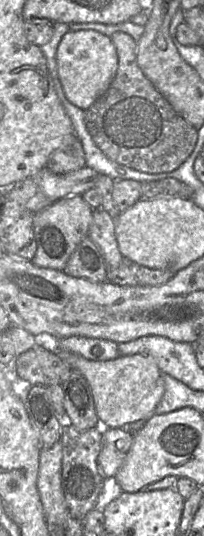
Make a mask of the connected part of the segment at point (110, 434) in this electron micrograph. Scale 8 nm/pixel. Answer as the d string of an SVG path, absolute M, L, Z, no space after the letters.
M106 428L101 434L98 470L104 478L116 475L132 446L133 435L122 428Z

